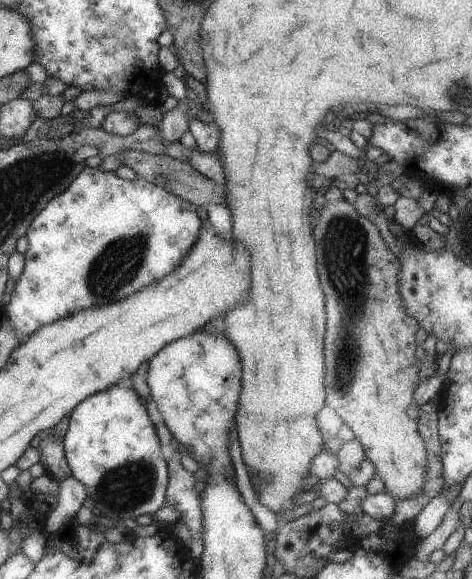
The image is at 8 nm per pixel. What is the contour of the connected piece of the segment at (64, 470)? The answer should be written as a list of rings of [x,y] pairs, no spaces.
[[[48,435],[41,440],[38,449],[41,452],[40,463],[46,474],[56,480],[72,476],[65,456],[64,440]]]

